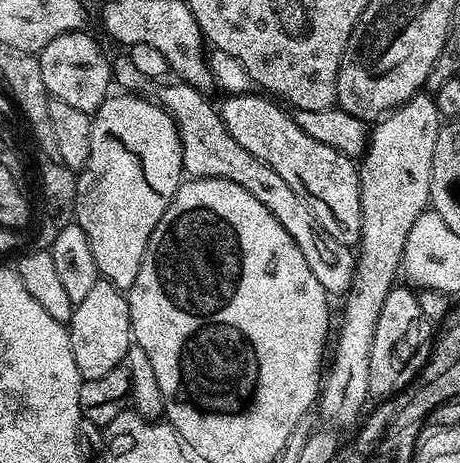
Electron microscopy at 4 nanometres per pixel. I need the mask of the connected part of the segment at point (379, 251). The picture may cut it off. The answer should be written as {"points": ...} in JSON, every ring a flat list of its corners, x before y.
{"points":[[428,94,412,96,405,104,375,121,368,146,359,161,362,226,356,273,346,294,348,301,344,304,344,321,340,324,336,353,333,356,331,353,318,397,318,412,320,408,330,423,337,424,332,425,337,429,350,427,359,418,364,403,369,403,370,346,374,346,378,314,382,314,386,294,390,294,397,283,396,275,401,275,410,226,418,222,432,199,430,174,441,127,442,117,435,99]]}

